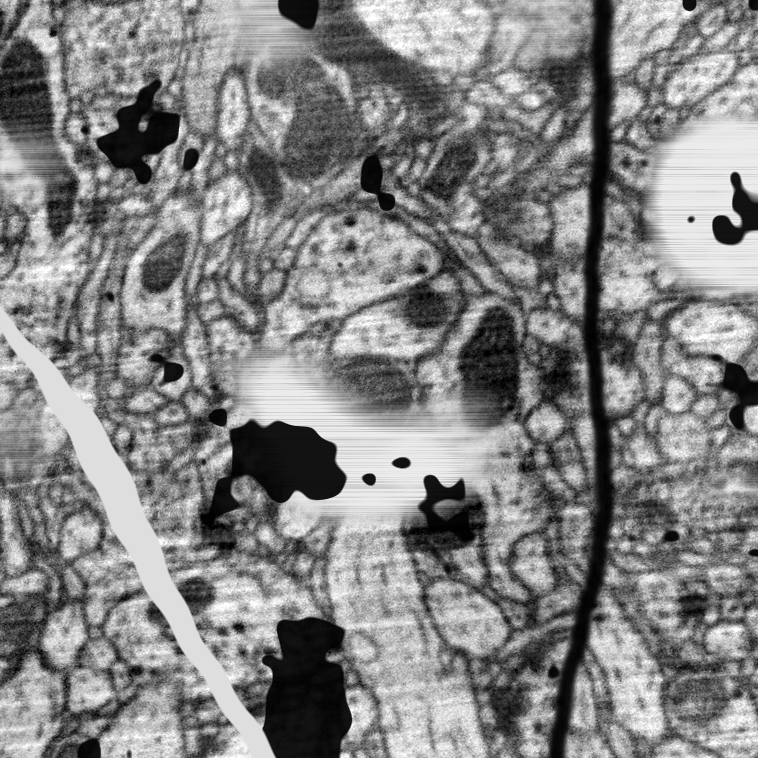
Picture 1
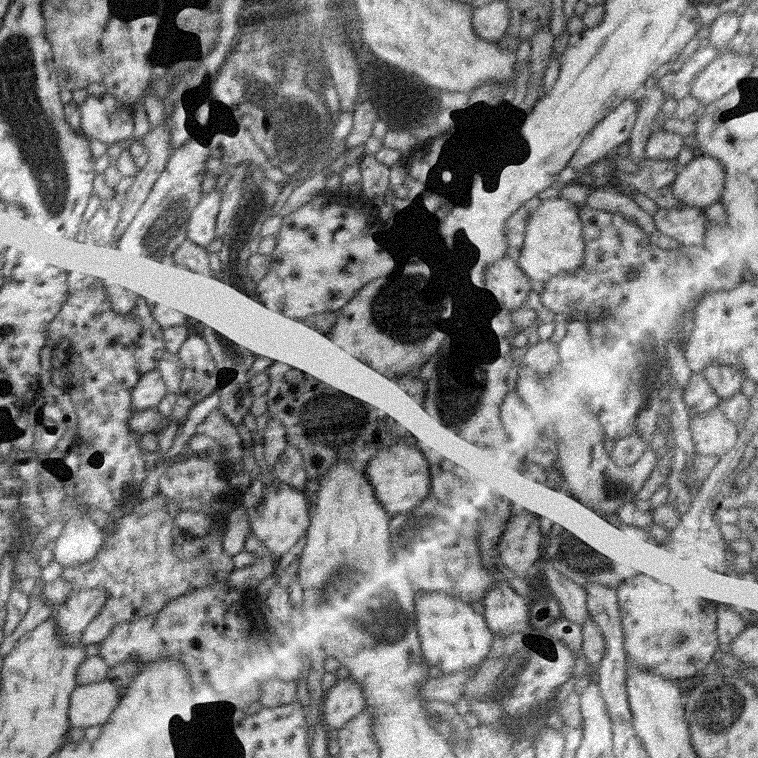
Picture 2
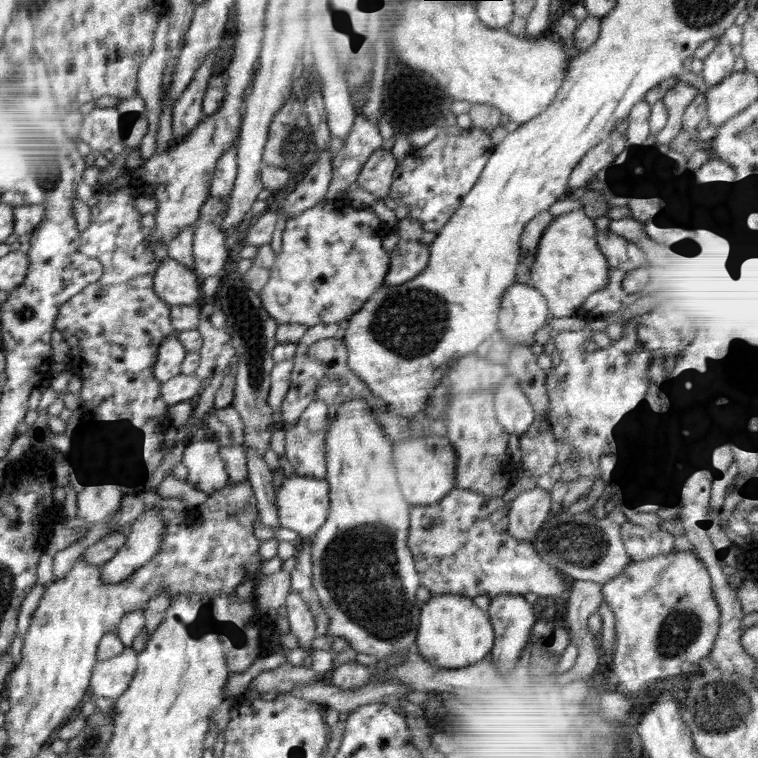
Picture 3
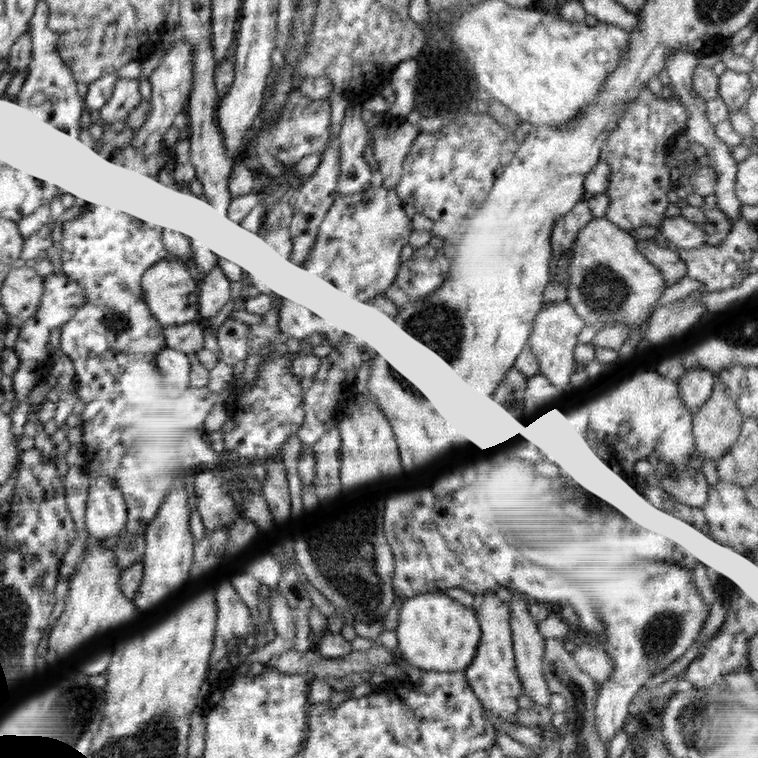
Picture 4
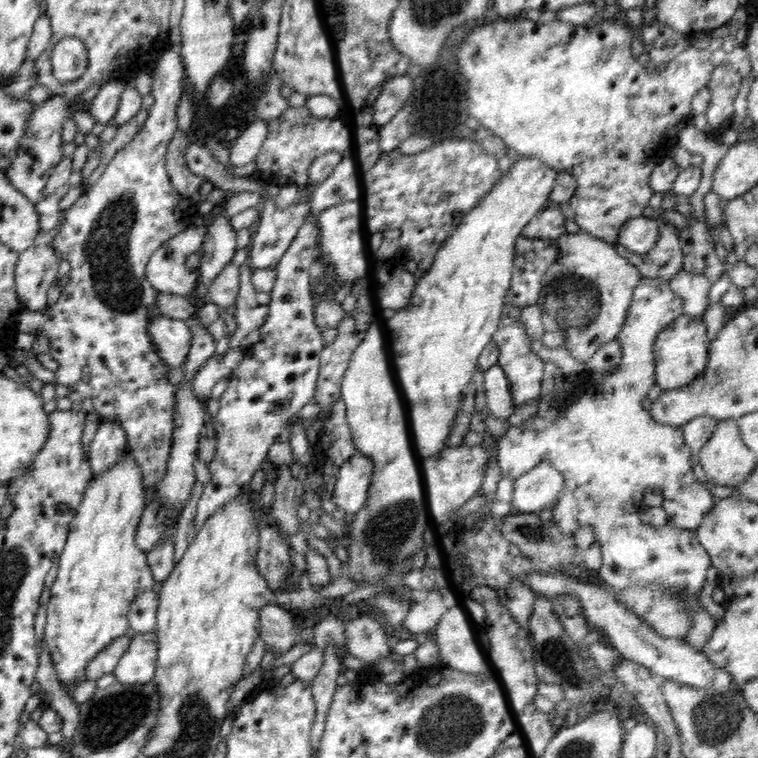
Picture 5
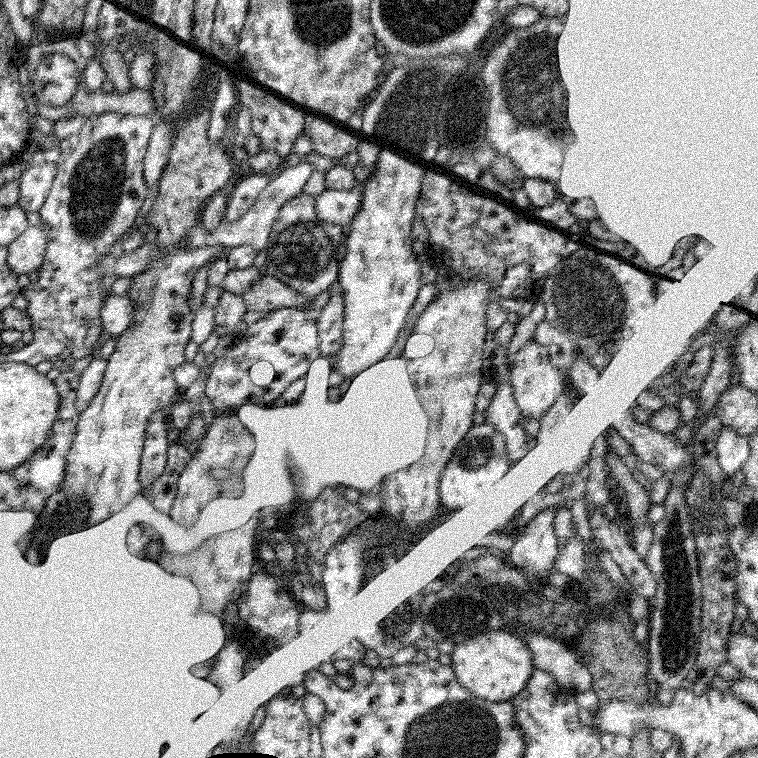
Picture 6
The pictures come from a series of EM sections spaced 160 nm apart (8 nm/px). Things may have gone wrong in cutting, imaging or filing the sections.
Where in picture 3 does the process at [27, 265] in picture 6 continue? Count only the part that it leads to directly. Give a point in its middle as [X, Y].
[9, 271]

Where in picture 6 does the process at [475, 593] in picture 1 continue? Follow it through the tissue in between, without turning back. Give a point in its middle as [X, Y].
[496, 666]

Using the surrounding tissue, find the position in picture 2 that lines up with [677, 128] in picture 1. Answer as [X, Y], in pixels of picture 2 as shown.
[687, 124]

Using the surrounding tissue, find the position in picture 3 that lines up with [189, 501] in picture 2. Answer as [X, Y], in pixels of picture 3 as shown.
[201, 483]

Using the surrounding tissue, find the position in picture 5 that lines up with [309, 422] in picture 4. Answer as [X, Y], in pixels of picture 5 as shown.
[316, 385]

